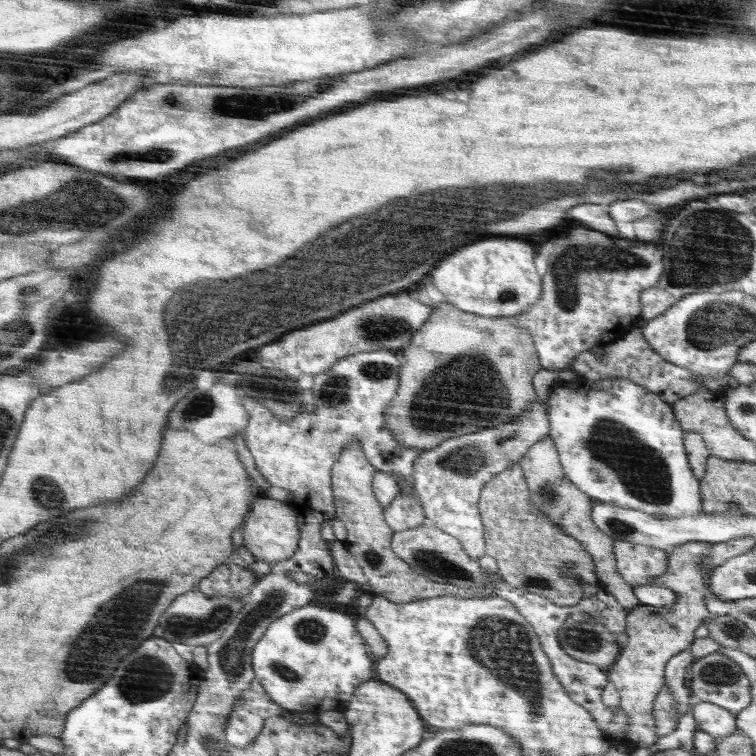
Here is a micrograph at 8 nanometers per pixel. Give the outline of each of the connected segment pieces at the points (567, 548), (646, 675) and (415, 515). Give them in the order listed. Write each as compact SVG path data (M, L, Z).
M520 462L484 484L478 510L485 530L486 554L496 560L499 576L506 584L525 588L526 592L563 607L575 606L584 598L595 597L601 590L596 562L585 545L564 533L562 526L544 517L530 504L529 485Z
M688 542L668 550L668 569L653 581L661 590L676 592L678 600L670 606L638 604L626 614L628 642L618 656L618 664L607 669L609 682L620 694L620 707L629 717L629 738L640 748L650 747L660 740L654 704L665 684L665 666L668 660L689 647L695 639L695 630L712 614L705 602L708 551L714 543Z
M415 492L412 494L398 494L398 496L384 509L385 520L393 532L410 530L427 523L424 506Z

